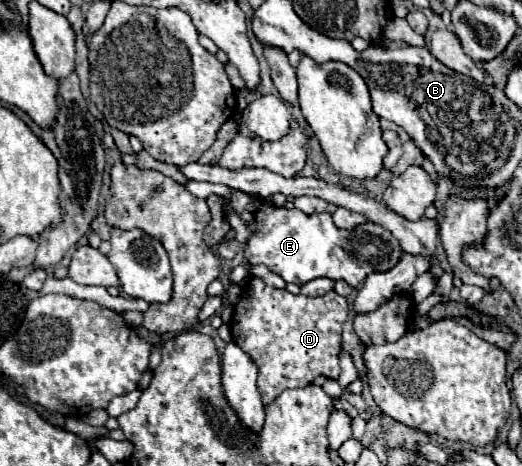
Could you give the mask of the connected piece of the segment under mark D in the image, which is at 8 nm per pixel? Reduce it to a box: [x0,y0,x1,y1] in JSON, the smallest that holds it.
[230,278,348,406]

